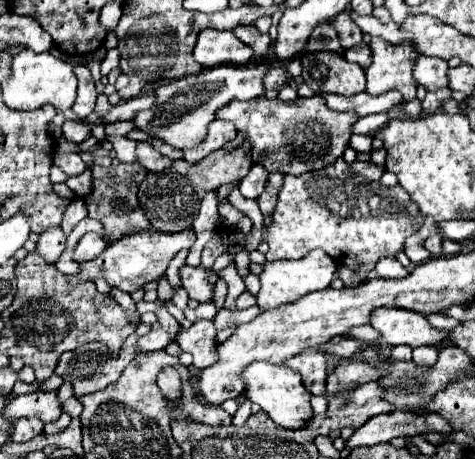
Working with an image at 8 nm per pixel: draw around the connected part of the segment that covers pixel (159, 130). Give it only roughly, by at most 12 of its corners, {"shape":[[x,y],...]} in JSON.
{"shape":[[218,66],[154,90],[132,124],[196,148],[220,106],[264,94],[268,66]]}

